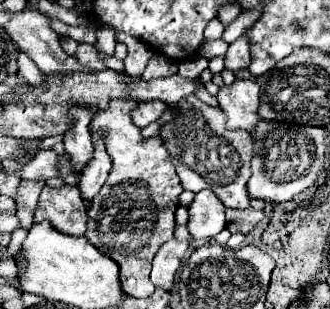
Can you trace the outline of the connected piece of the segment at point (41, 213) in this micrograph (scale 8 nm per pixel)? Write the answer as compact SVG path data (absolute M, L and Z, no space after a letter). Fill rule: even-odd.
M45 185L33 219L35 223L47 219L51 227L63 235L83 237L87 229L87 205L77 187L63 185L61 189L51 189Z

